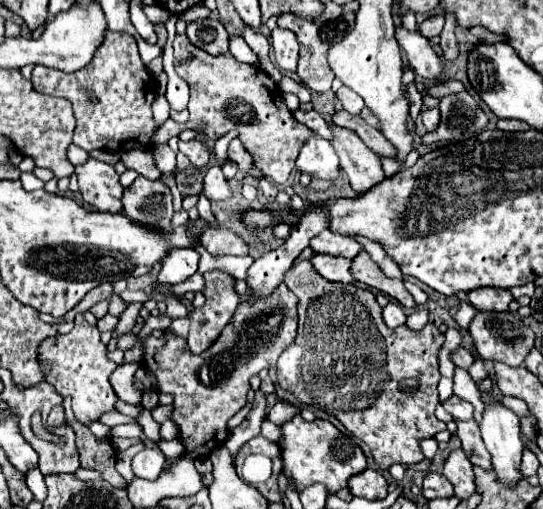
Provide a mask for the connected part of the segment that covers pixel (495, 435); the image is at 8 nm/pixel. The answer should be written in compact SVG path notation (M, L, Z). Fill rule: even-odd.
M491 399L487 405L485 405L485 411L483 411L483 421L481 421L481 433L483 433L483 441L493 457L493 469L499 477L501 483L507 483L507 485L515 485L521 477L519 473L519 465L521 465L521 453L523 453L523 443L521 443L521 437L519 437L519 417L507 409L501 401L497 399Z

